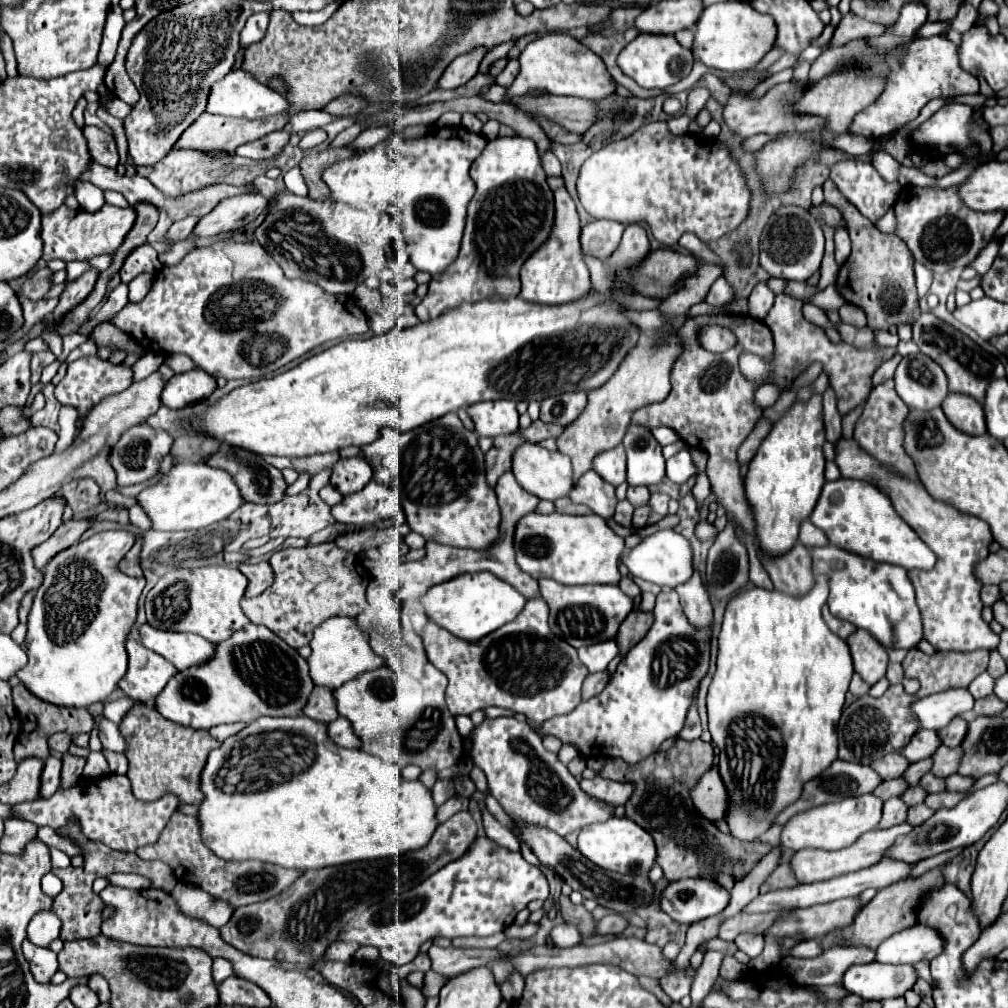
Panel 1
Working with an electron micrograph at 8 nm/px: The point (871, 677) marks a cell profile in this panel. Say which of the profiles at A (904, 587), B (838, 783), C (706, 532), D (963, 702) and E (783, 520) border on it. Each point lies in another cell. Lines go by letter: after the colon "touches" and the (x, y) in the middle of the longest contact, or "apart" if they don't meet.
A: touches (873, 636)
B: apart
C: apart
D: apart
E: apart

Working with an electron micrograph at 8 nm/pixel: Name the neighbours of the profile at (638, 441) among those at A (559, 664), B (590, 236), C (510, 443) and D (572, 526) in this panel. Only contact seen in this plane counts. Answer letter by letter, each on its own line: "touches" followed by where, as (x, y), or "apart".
A: apart
B: apart
C: apart
D: apart

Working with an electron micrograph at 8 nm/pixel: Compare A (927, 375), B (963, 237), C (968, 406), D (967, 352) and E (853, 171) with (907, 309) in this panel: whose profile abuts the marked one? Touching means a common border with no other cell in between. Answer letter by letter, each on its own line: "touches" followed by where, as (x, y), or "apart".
A: apart
B: touches (906, 245)
C: apart
D: touches (915, 318)
E: touches (849, 202)

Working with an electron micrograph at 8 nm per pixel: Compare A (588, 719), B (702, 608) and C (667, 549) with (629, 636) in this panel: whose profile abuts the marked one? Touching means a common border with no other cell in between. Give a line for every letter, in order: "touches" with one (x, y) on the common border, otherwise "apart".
A: touches (644, 636)
B: apart
C: apart

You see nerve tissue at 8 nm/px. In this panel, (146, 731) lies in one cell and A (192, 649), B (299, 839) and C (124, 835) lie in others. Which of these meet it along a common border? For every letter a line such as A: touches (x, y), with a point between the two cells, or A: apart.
A: apart
B: touches (202, 770)
C: touches (150, 800)

